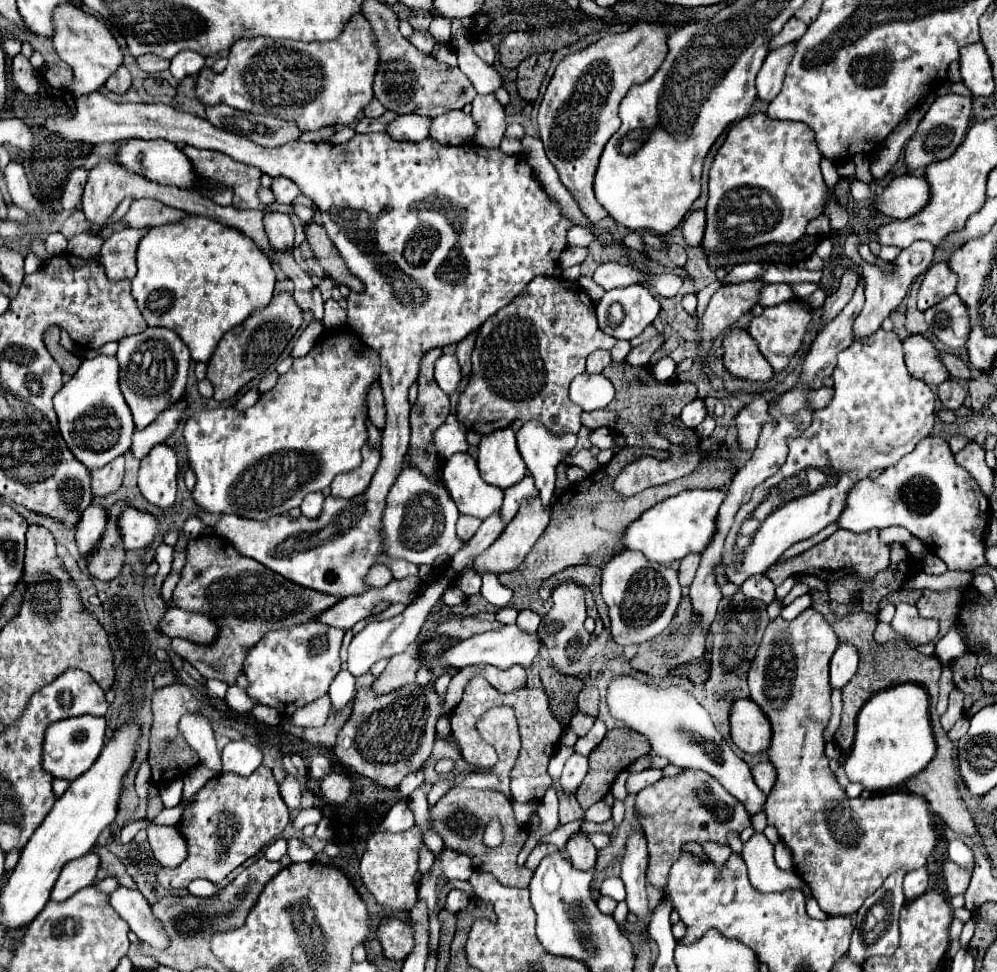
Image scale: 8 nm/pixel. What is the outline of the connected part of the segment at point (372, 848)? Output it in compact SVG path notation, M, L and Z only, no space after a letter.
M421 826L409 828L405 834L389 834L389 838L371 838L367 842L365 854L361 858L361 880L365 888L373 894L379 906L393 912L409 912L417 902L417 886L415 886L415 874L417 874L417 862L419 862L419 850L423 842Z

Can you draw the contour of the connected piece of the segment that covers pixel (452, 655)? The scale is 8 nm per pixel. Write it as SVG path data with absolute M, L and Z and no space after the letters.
M511 624L511 626L503 626L501 630L491 630L491 632L483 632L473 638L467 638L467 640L459 640L455 646L449 646L441 654L439 662L451 670L461 670L461 668L473 666L473 664L491 664L501 670L507 670L515 664L527 668L533 662L533 658L537 656L537 650L539 650L539 636L531 636L523 630L519 630L515 624Z

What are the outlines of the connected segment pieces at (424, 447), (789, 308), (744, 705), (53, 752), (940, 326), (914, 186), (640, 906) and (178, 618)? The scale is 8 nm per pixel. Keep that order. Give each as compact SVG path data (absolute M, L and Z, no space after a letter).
M433 348L421 358L419 378L417 378L419 396L411 408L411 460L409 460L409 464L417 466L425 476L435 478L439 482L441 482L441 472L443 472L443 458L435 452L435 448L431 444L431 436L449 416L449 396L445 392L441 392L441 388L437 386L437 382L433 378L433 366L441 354L443 354L443 348Z
M793 300L793 302L783 302L783 304L777 304L777 306L765 308L759 316L755 316L751 320L747 330L757 340L761 354L769 360L773 370L781 372L787 366L789 358L801 348L809 320L811 320L811 310L805 304L801 304L799 300Z
M737 700L731 708L731 738L747 754L765 752L771 746L771 724L757 704Z
M87 714L87 716L59 720L53 726L49 726L49 730L45 732L43 768L57 778L75 780L93 766L93 762L101 754L103 744L105 744L105 718Z
M957 294L931 306L925 312L925 322L947 348L963 348L969 340L969 310L965 310L965 302Z
M897 176L881 196L875 198L875 208L887 216L905 220L919 214L929 202L929 182L923 176Z
M631 834L625 856L621 860L621 880L627 888L625 902L629 904L629 912L637 916L637 920L649 920L647 894L645 894L645 870L649 862L647 840L643 834Z
M167 608L157 626L169 638L179 636L197 644L209 644L217 636L217 626L209 616L185 612L179 608Z

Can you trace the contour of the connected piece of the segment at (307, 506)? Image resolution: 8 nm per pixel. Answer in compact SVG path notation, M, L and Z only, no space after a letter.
M313 492L313 494L307 494L303 504L301 504L301 512L303 516L307 518L317 518L323 510L323 502L325 502L325 494L323 492Z

